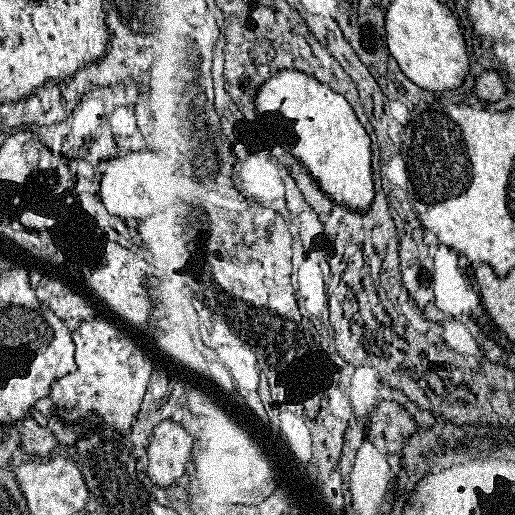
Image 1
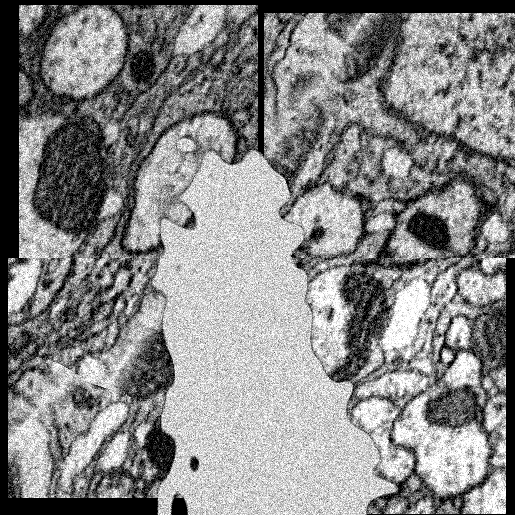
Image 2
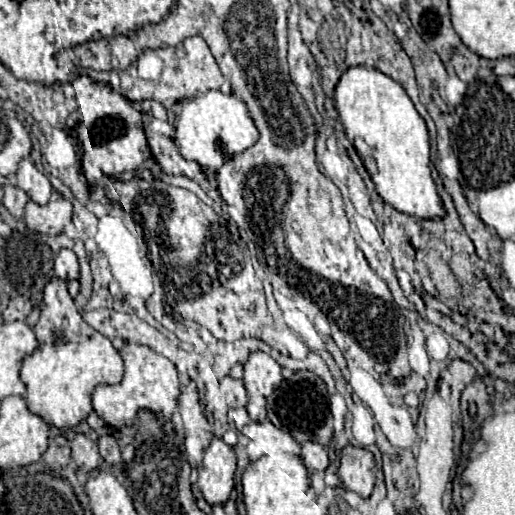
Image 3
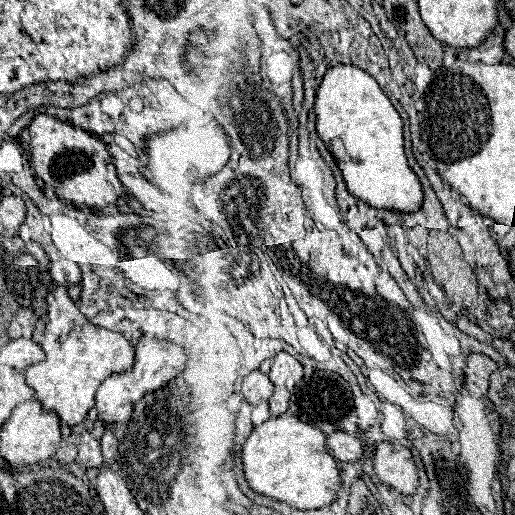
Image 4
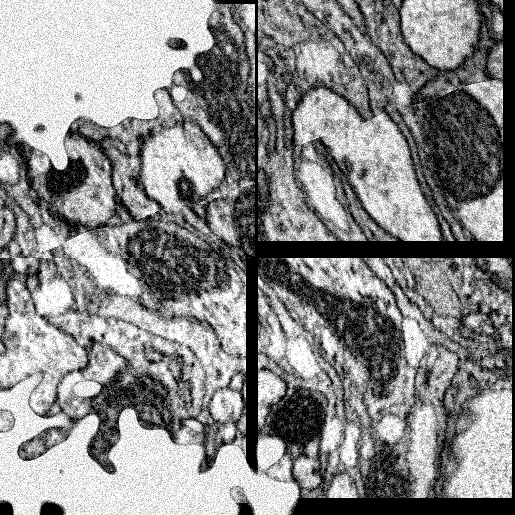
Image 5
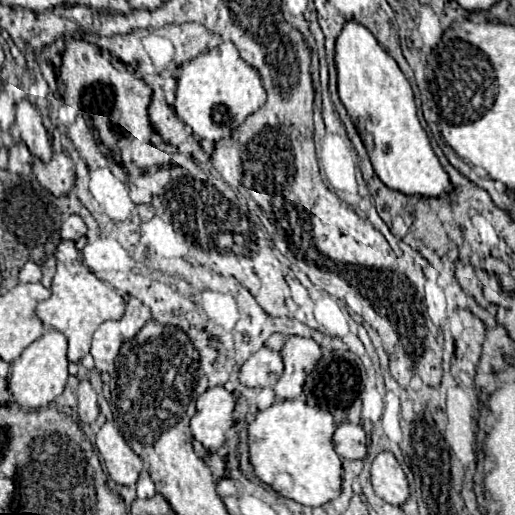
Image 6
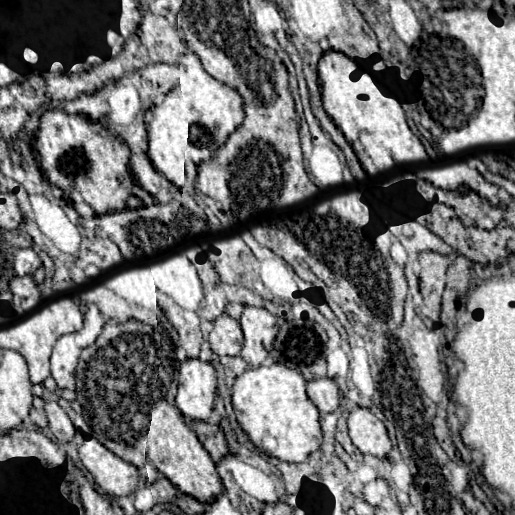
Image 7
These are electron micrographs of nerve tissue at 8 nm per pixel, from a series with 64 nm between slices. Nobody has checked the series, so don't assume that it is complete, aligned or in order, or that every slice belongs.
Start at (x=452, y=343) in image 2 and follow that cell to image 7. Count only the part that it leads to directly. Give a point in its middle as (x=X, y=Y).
(x=27, y=262)

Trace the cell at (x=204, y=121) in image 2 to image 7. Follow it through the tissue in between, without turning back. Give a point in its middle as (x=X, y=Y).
(x=370, y=117)

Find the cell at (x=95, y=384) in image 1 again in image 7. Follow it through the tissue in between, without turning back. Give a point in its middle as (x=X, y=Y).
(x=67, y=355)

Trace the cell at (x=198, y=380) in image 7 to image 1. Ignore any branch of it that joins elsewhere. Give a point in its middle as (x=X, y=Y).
(x=166, y=460)

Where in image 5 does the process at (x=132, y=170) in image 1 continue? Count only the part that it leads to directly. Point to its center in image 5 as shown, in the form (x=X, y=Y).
(x=179, y=166)

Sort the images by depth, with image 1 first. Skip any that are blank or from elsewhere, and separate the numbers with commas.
1, 2, 3, 4, 5, 6, 7

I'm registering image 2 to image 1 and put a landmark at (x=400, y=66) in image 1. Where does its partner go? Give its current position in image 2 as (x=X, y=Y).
(x=110, y=87)

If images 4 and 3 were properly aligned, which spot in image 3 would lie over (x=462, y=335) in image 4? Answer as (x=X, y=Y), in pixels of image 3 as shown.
(x=448, y=331)

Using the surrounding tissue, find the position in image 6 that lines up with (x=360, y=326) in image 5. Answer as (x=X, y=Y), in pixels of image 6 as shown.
(x=380, y=290)

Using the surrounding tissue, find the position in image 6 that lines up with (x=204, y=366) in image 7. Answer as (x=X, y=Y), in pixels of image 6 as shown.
(x=229, y=392)

